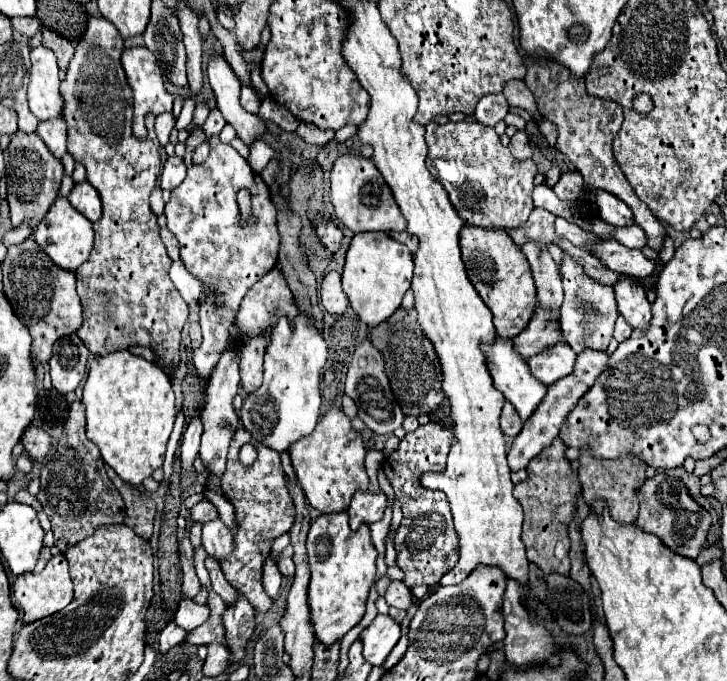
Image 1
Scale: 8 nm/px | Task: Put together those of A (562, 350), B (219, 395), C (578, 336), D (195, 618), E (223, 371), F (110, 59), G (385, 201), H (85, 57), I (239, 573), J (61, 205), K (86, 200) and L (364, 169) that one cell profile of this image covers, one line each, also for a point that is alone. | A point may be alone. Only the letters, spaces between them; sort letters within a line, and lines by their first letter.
A
B E
C
D
F H
G L
I
J
K

